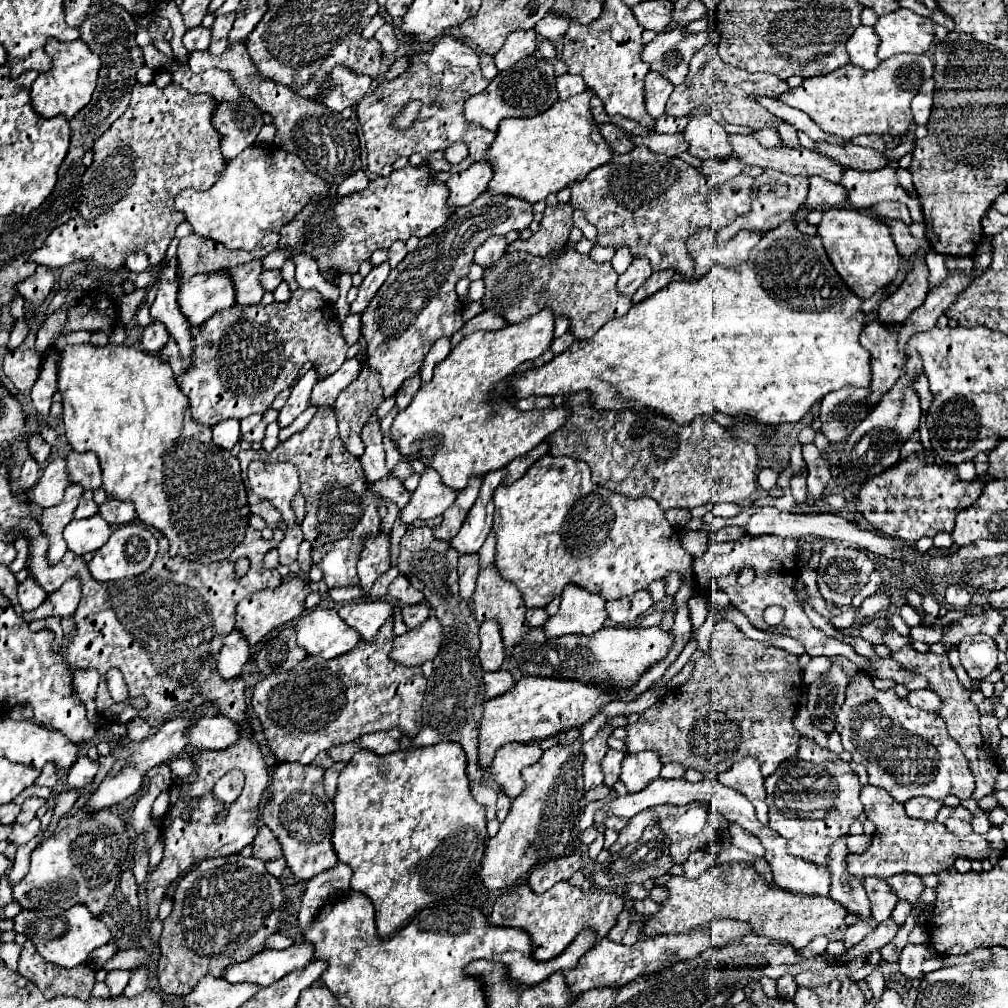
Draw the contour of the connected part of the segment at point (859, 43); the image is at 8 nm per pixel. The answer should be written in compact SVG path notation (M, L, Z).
M859 26L847 42L847 52L851 56L851 64L861 66L865 70L877 68L879 66L877 46L879 46L879 38L877 38L875 30Z

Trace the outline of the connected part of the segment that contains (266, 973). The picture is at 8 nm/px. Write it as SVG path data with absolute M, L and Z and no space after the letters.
M297 942L285 950L263 950L245 962L237 962L225 970L223 978L231 984L249 982L259 988L267 988L281 980L285 974L301 970L313 960L313 946L309 942Z

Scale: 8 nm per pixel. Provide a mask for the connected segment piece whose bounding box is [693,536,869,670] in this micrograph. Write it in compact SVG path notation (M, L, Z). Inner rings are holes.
M745 536L733 542L721 542L721 544L711 544L707 548L707 552L701 558L693 560L693 574L696 579L697 589L706 591L706 580L709 580L709 590L723 590L731 604L735 604L747 618L749 622L759 628L759 630L771 630L767 628L767 624L763 622L763 612L767 606L771 604L779 604L785 608L785 618L783 624L775 628L775 634L783 634L783 636L791 636L797 638L799 642L805 644L805 652L809 656L847 656L849 660L853 660L853 664L859 666L859 670L869 668L869 660L859 656L851 646L829 638L823 634L823 640L819 640L819 648L813 648L813 638L817 636L819 630L813 628L813 624L809 622L809 618L805 616L803 608L797 602L795 596L795 582L799 576L799 564L797 564L797 540L789 540L789 538L779 538L779 536ZM743 566L751 566L755 570L755 580L749 586L739 586L737 584L737 574Z

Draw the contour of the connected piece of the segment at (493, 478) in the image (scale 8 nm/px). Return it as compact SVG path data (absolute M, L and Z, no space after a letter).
M505 468L493 470L483 476L483 484L473 508L469 510L459 534L449 542L459 554L473 554L479 552L479 548L483 546L493 526L493 510L495 510L493 492L505 480L505 476L507 476Z

